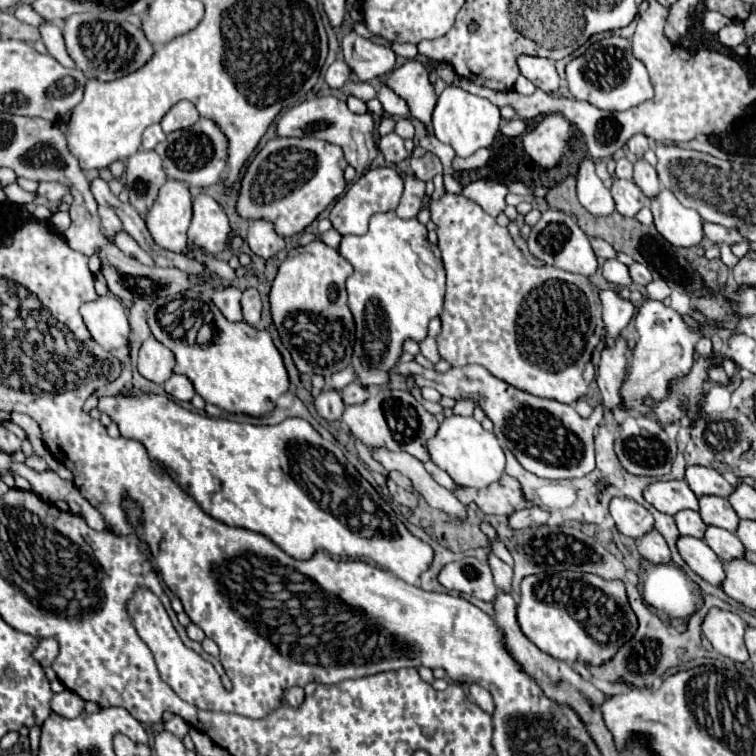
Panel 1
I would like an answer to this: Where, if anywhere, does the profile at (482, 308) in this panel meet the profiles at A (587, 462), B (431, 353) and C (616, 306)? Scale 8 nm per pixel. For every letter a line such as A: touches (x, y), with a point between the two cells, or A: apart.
A: touches (511, 384)
B: touches (437, 348)
C: touches (601, 314)

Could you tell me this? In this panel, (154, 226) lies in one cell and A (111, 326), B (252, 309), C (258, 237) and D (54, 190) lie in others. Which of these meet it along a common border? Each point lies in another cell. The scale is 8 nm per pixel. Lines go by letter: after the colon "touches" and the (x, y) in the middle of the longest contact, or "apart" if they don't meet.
A: apart
B: apart
C: apart
D: apart

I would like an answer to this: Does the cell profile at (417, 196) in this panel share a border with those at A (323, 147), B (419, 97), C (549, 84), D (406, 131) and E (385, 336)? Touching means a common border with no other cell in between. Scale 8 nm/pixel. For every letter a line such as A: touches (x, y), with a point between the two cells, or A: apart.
A: apart
B: apart
C: apart
D: apart
E: touches (401, 217)

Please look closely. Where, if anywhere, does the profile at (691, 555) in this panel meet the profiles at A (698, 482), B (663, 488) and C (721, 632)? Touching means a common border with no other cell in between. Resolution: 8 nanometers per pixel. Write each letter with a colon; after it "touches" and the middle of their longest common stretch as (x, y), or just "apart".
A: apart
B: apart
C: apart

